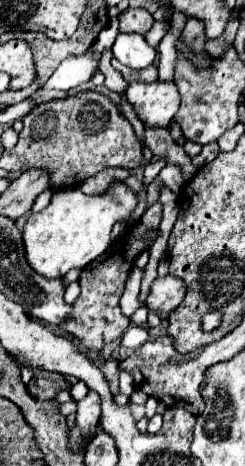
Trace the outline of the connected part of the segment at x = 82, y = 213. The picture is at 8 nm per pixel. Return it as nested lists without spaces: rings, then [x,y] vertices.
[[[112,180],[102,194],[92,196],[80,192],[78,188],[56,192],[42,212],[30,214],[22,230],[30,266],[46,278],[58,278],[72,268],[84,268],[110,246],[110,232],[116,222],[122,222],[126,228],[134,224],[132,212],[136,206],[136,192],[120,180]]]

